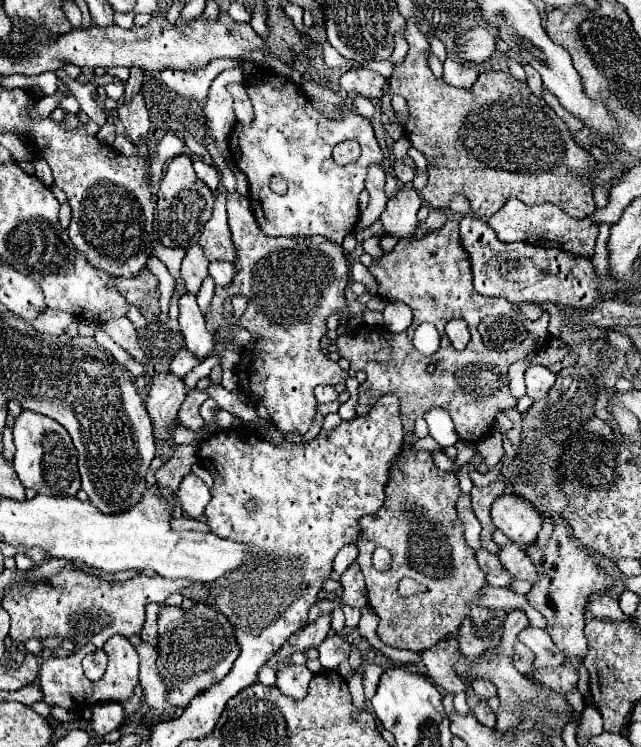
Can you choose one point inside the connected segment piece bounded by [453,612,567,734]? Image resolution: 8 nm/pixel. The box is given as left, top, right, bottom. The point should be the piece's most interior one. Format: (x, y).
(513, 688)

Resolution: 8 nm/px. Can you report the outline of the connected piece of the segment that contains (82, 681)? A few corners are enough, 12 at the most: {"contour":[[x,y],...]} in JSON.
{"contour":[[123,636],[103,646],[109,662],[97,682],[81,660],[43,662],[43,702],[79,714],[103,702],[123,704],[139,684],[139,654]]}

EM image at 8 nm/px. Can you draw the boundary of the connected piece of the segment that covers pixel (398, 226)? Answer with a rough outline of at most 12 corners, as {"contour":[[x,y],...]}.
{"contour":[[399,190],[381,214],[383,230],[409,240],[419,224],[421,196]]}

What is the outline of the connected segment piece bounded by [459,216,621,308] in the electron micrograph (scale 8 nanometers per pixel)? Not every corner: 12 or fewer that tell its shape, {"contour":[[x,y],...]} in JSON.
{"contour":[[461,218],[475,290],[509,302],[589,308],[619,284],[591,260],[503,244]]}

